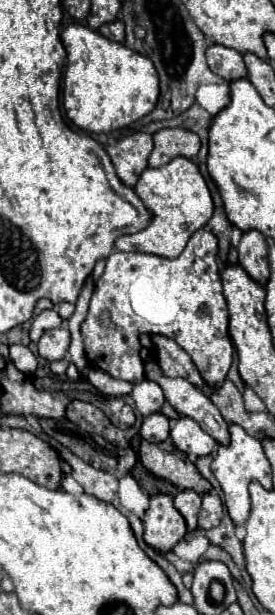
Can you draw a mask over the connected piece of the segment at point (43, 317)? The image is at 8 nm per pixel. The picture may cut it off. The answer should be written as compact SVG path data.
M43 311L33 323L31 323L31 341L37 343L43 335L43 331L49 331L49 329L55 329L55 327L61 327L63 325L63 319L59 317L57 311Z

